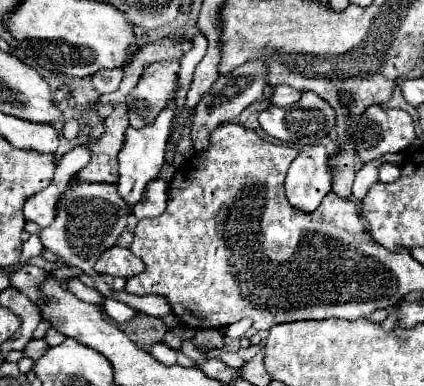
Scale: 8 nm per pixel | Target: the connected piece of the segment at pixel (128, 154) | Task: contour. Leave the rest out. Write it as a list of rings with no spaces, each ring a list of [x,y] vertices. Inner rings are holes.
[[[177,97],[169,99],[167,107],[161,111],[161,115],[157,115],[157,121],[153,121],[149,127],[141,127],[141,129],[127,127],[125,131],[125,141],[119,151],[119,183],[117,185],[119,185],[119,195],[131,207],[143,197],[145,185],[157,177],[159,169],[165,163],[165,147],[167,147],[167,137],[169,137],[171,119],[173,119],[175,109],[177,109]]]

